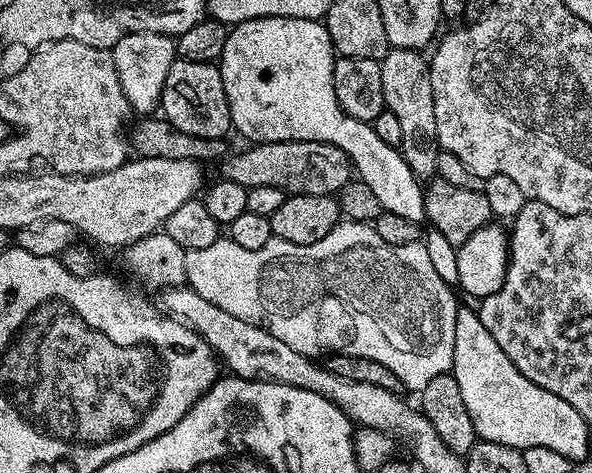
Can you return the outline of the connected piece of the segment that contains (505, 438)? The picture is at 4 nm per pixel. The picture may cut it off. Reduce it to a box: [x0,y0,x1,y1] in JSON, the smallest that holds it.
[451,306,571,451]

